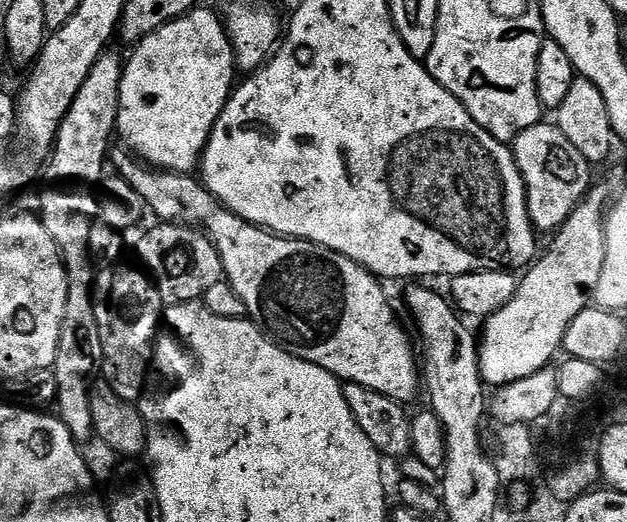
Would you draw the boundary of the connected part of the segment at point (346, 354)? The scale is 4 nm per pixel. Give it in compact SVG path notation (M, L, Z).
M114 151L111 156L111 164L115 167L116 175L123 177L134 190L143 198L146 209L150 213L153 212L158 217L158 221L166 224L184 224L187 228L195 228L205 233L211 243L217 248L217 253L221 259L221 270L224 279L229 281L230 286L235 290L235 294L239 294L239 298L243 298L244 306L248 317L253 321L258 329L274 343L284 347L285 352L292 356L303 358L315 366L319 366L323 370L327 370L332 376L337 377L342 382L350 384L358 384L364 388L375 390L379 394L383 394L387 398L397 401L402 406L409 406L409 403L417 396L417 387L420 389L423 384L422 377L419 375L419 360L413 357L413 348L409 345L409 340L405 337L405 332L399 325L393 321L393 308L389 305L389 300L385 297L385 292L381 289L382 281L374 276L372 272L368 272L361 264L355 263L351 258L347 258L338 252L327 250L325 247L319 247L318 244L307 243L305 240L290 240L287 236L278 236L275 232L266 232L263 228L257 228L254 224L249 224L243 218L234 216L232 212L218 205L217 199L211 195L200 179L193 174L182 174L180 172L167 172L158 170L144 162L142 162L132 151L125 152Z

